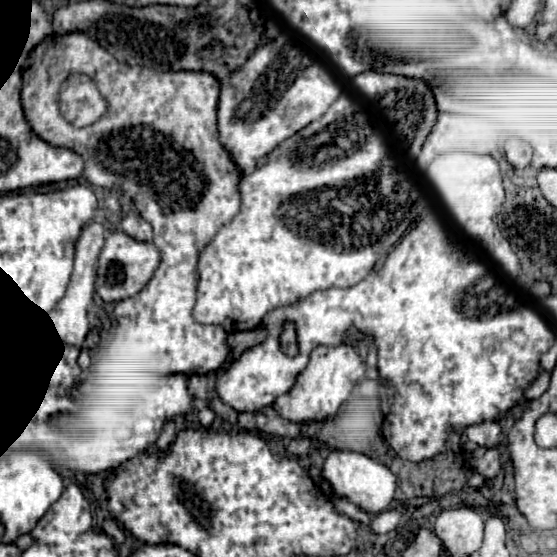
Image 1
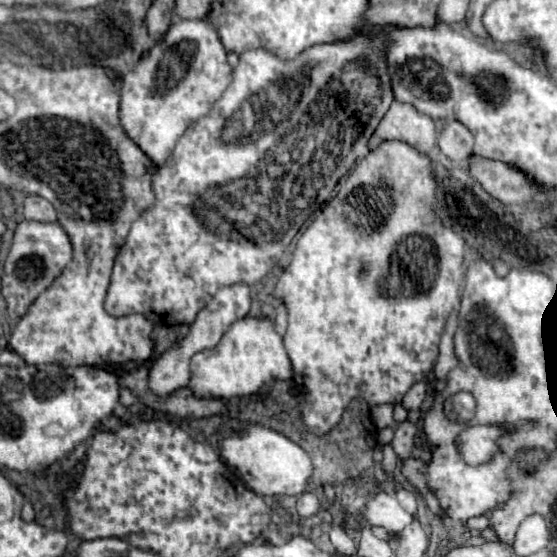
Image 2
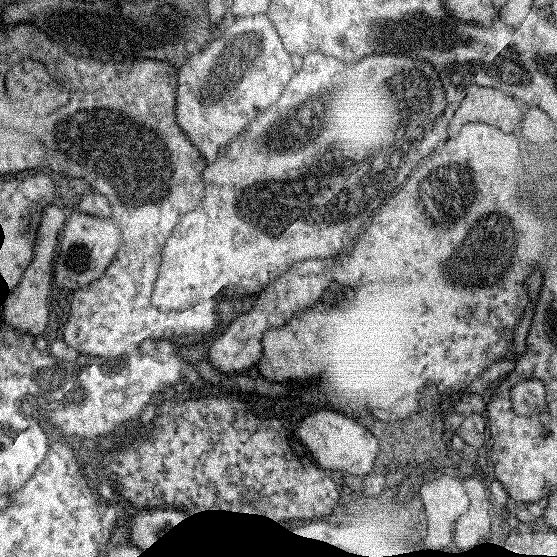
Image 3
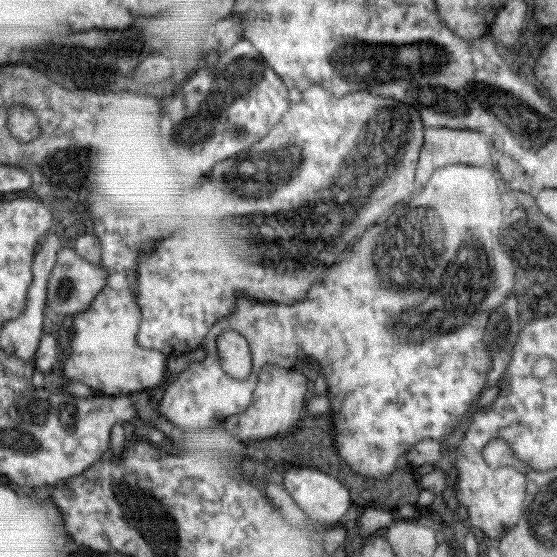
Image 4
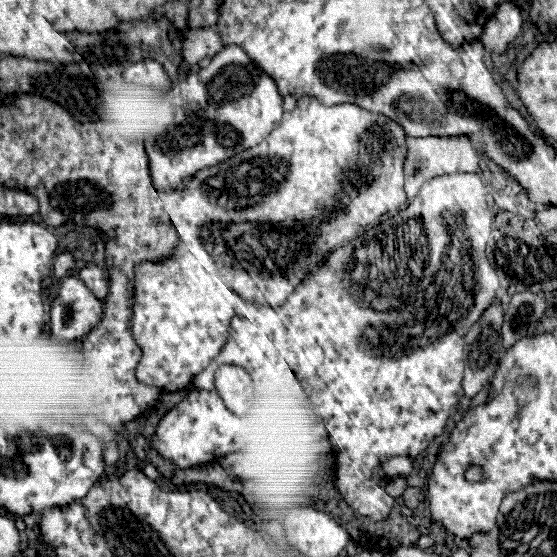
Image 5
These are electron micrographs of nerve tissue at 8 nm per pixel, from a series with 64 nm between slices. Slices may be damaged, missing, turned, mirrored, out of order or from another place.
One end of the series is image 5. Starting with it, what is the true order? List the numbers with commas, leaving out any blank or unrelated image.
5, 4, 1, 3, 2

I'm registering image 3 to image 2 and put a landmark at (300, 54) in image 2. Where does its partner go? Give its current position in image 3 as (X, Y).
(360, 56)

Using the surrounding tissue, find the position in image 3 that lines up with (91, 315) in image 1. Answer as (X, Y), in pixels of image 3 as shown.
(50, 299)

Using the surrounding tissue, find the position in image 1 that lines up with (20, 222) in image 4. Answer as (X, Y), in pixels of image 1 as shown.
(67, 206)

